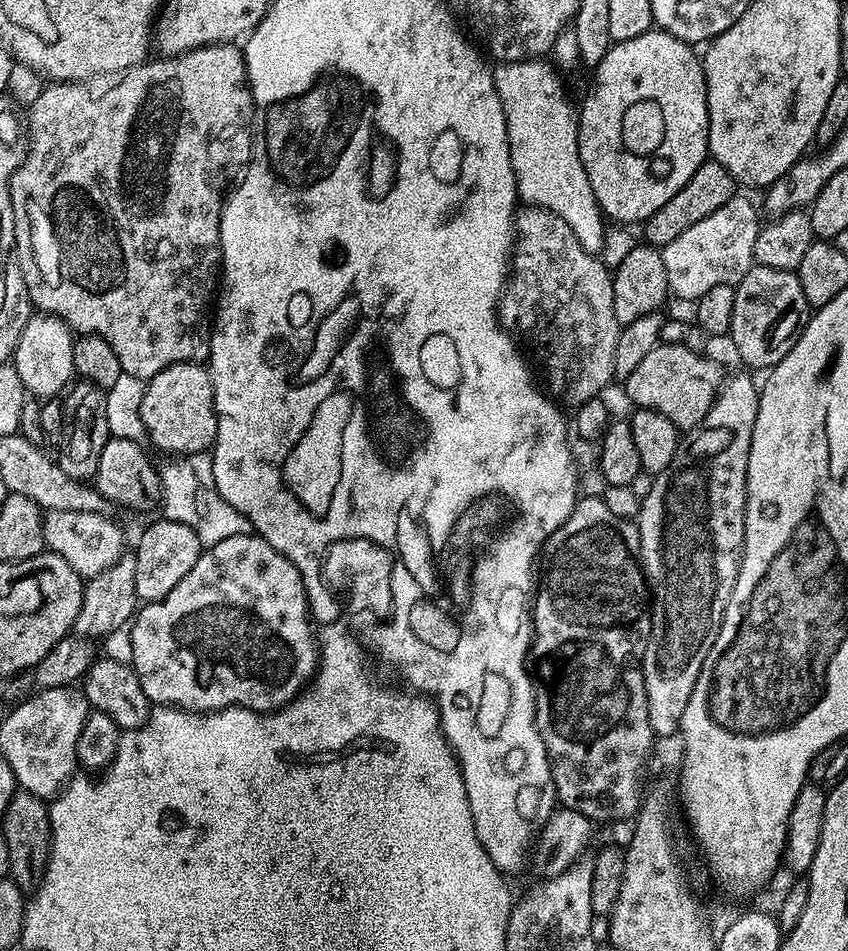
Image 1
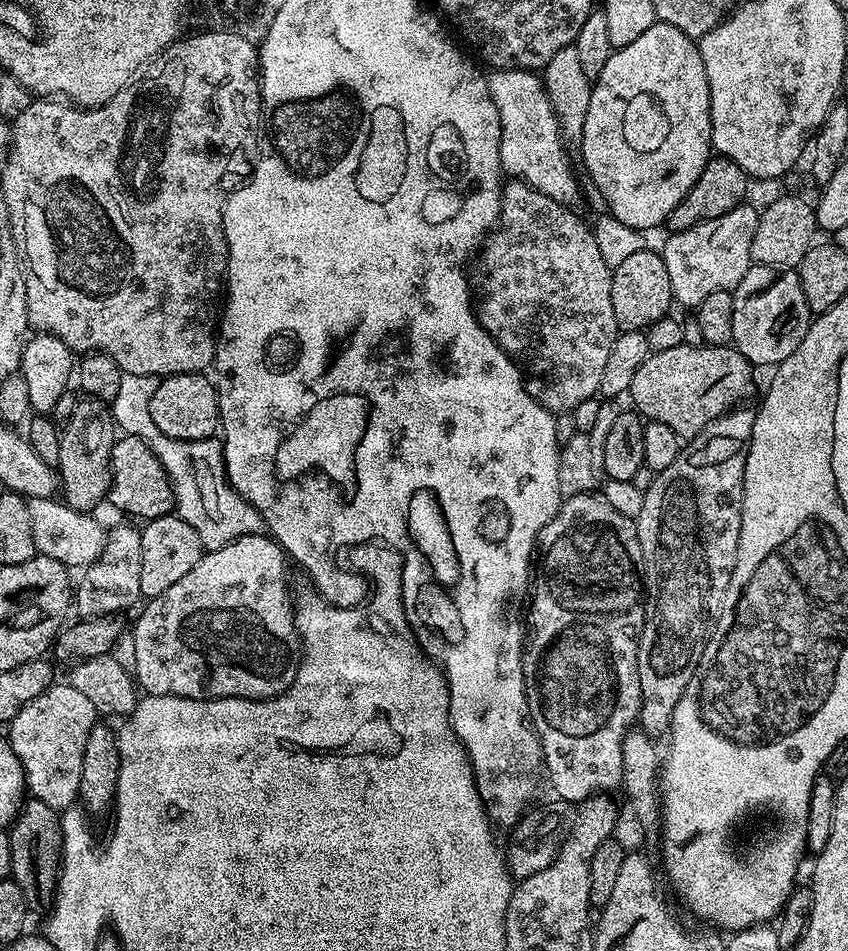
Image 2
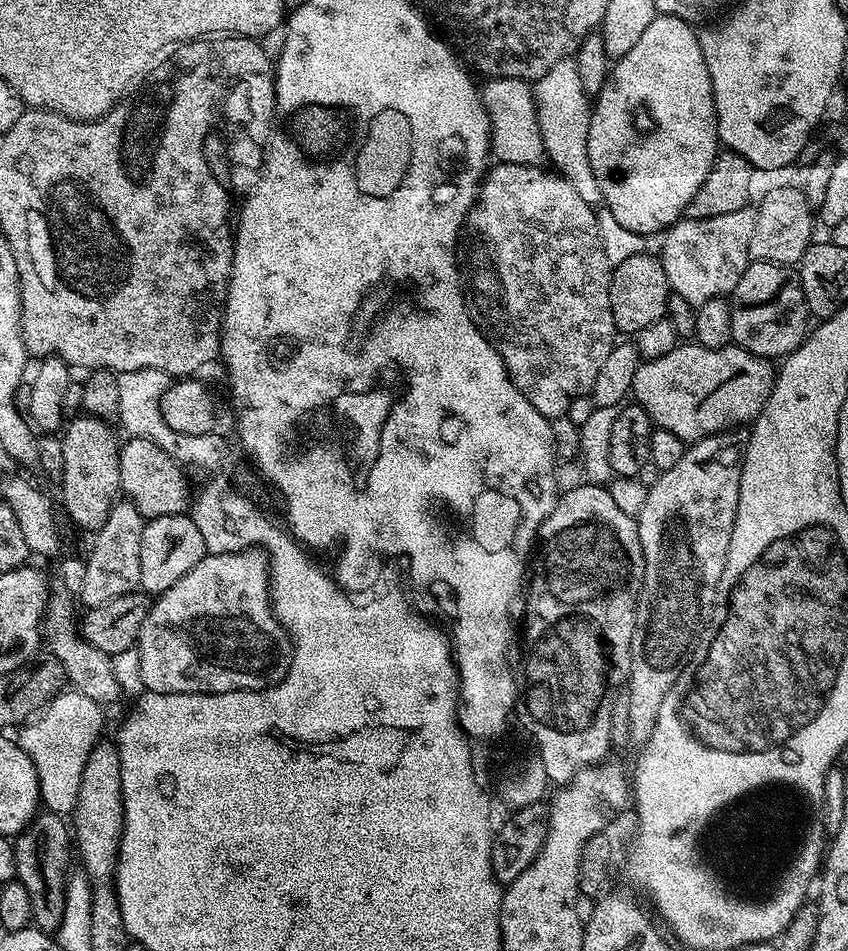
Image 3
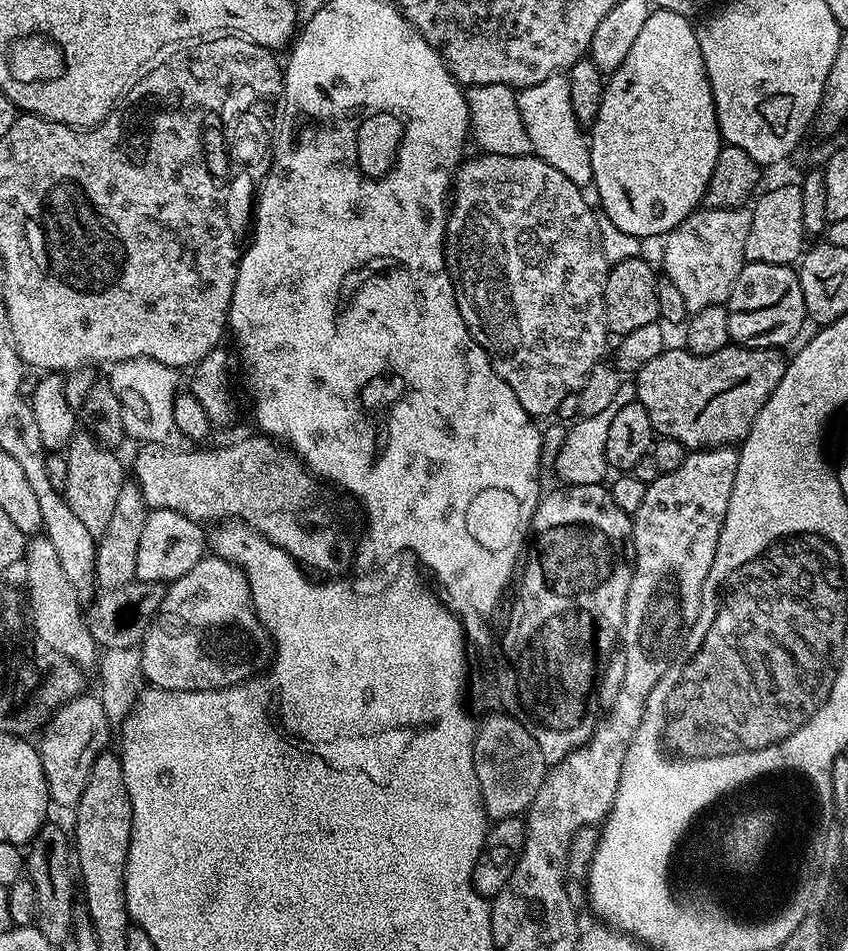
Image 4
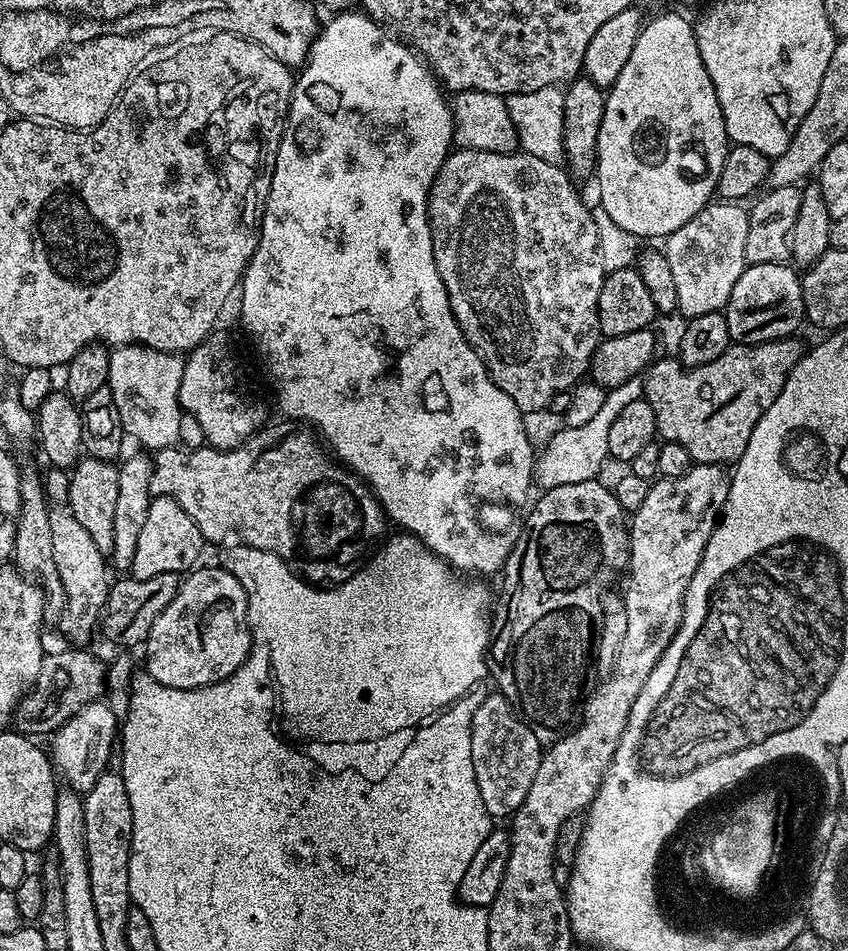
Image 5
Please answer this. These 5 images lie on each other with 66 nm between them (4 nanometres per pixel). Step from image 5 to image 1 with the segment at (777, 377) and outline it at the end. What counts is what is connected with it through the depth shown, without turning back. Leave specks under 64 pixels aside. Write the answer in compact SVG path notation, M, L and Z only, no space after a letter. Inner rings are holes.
M685 343L657 344L642 363L634 370L634 374L626 377L628 396L636 408L649 408L666 418L678 430L696 428L706 418L710 406L716 401L716 393L726 379L726 372L719 360L699 356L690 350Z

